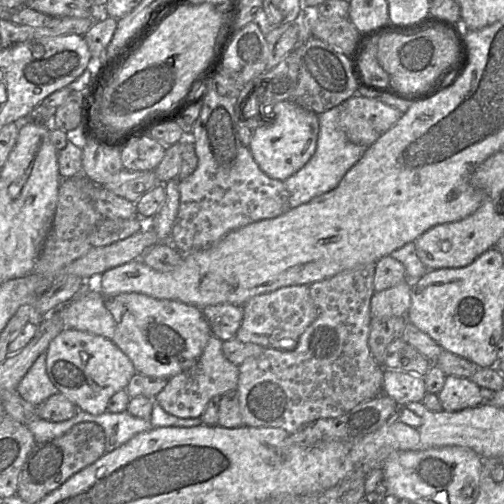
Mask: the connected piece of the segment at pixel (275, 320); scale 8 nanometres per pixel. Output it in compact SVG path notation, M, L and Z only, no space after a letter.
M307 285L281 287L275 291L254 296L242 307L243 319L235 339L243 343L258 344L263 348L281 350L293 350L299 337L318 315Z

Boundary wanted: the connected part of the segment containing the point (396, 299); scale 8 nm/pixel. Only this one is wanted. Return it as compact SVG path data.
M403 281L394 287L375 292L370 300L371 318L406 317L410 307L410 288Z

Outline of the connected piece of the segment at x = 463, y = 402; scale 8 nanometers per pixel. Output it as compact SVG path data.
M446 376L442 390L437 394L446 412L457 412L483 403L480 387L470 379Z

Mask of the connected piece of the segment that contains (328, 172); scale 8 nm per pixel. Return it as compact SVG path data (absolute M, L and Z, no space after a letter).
M341 105L318 115L319 134L316 151L299 171L284 181L289 192L290 208L308 203L313 198L337 187L348 170L363 156L368 147L352 143L339 125Z

